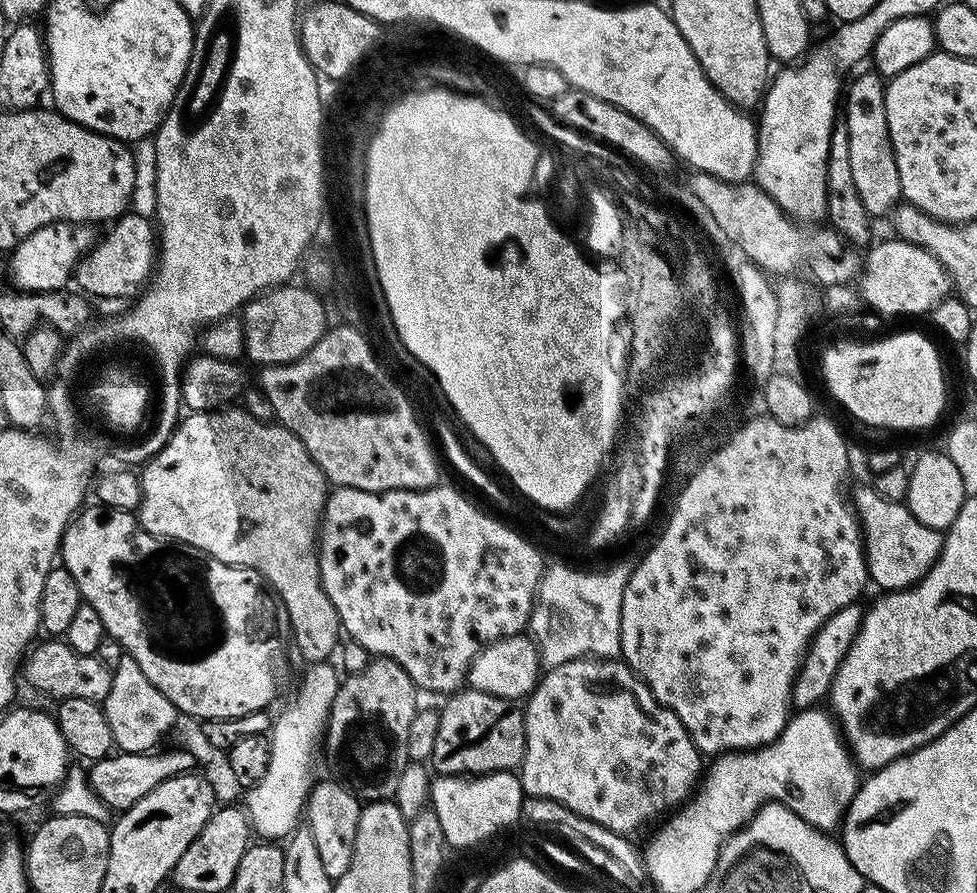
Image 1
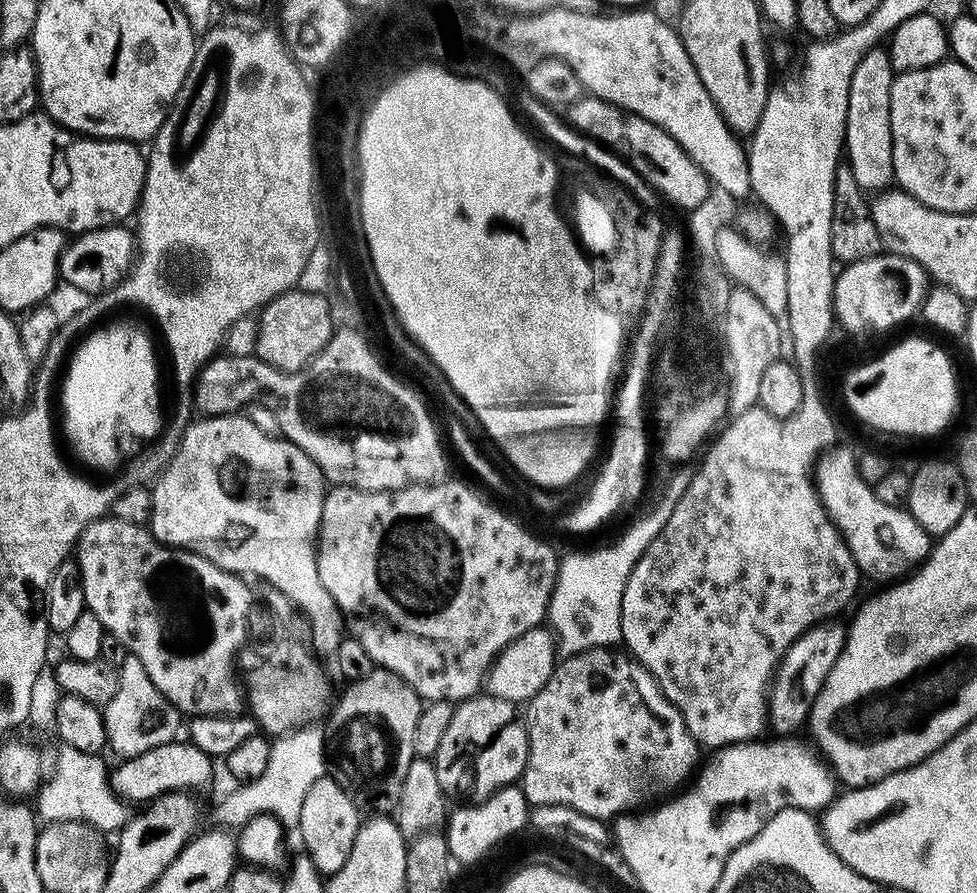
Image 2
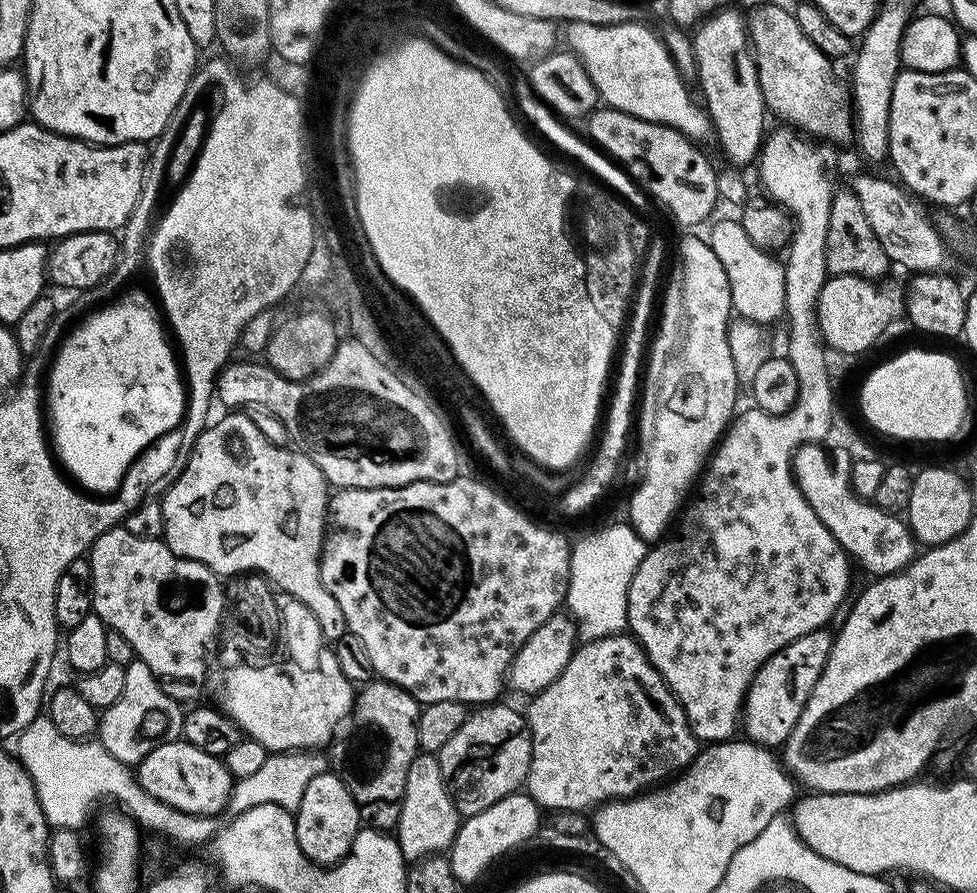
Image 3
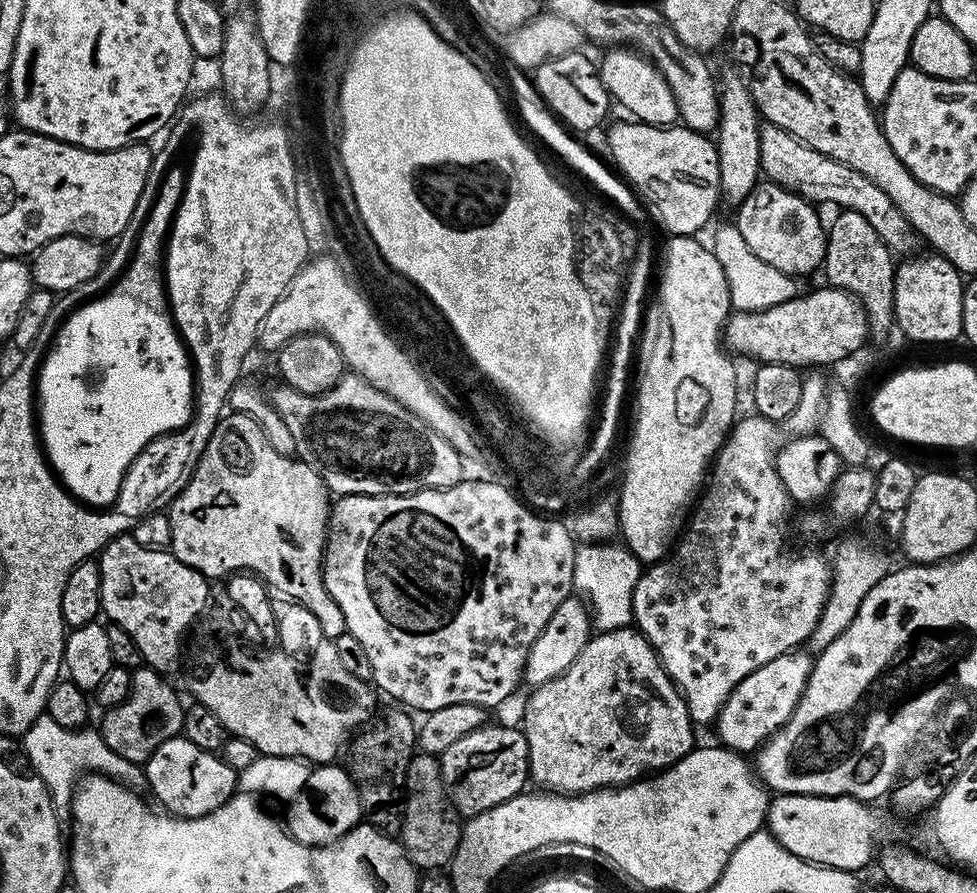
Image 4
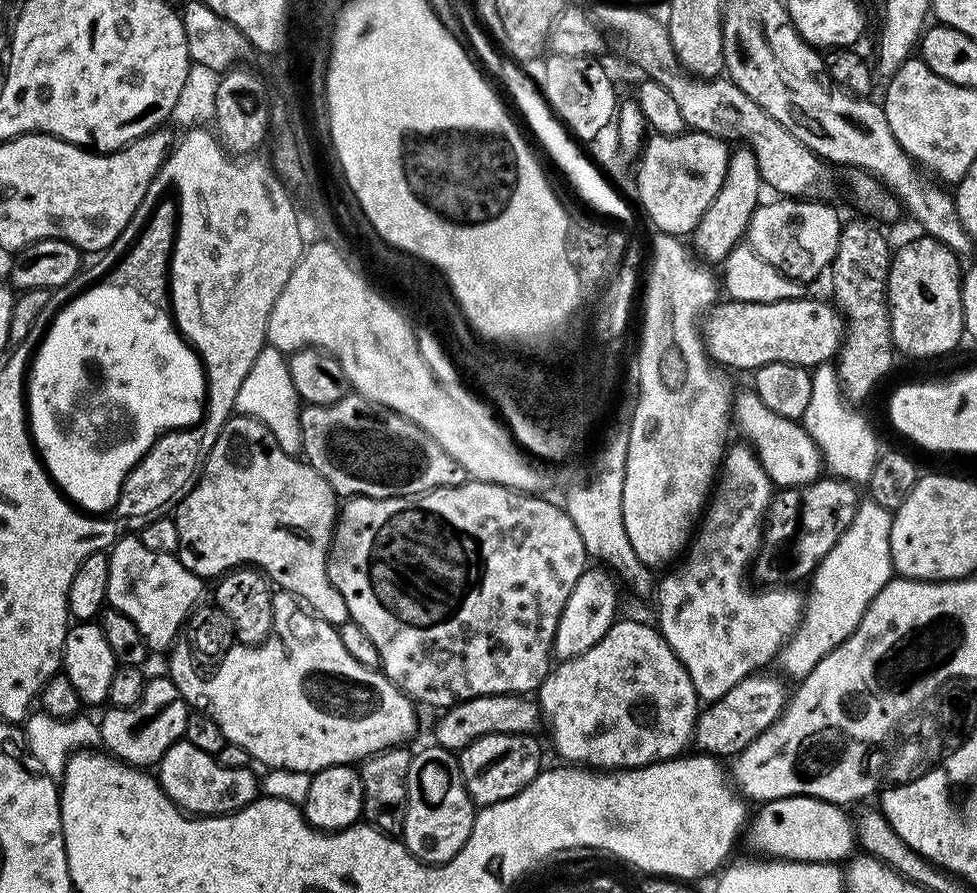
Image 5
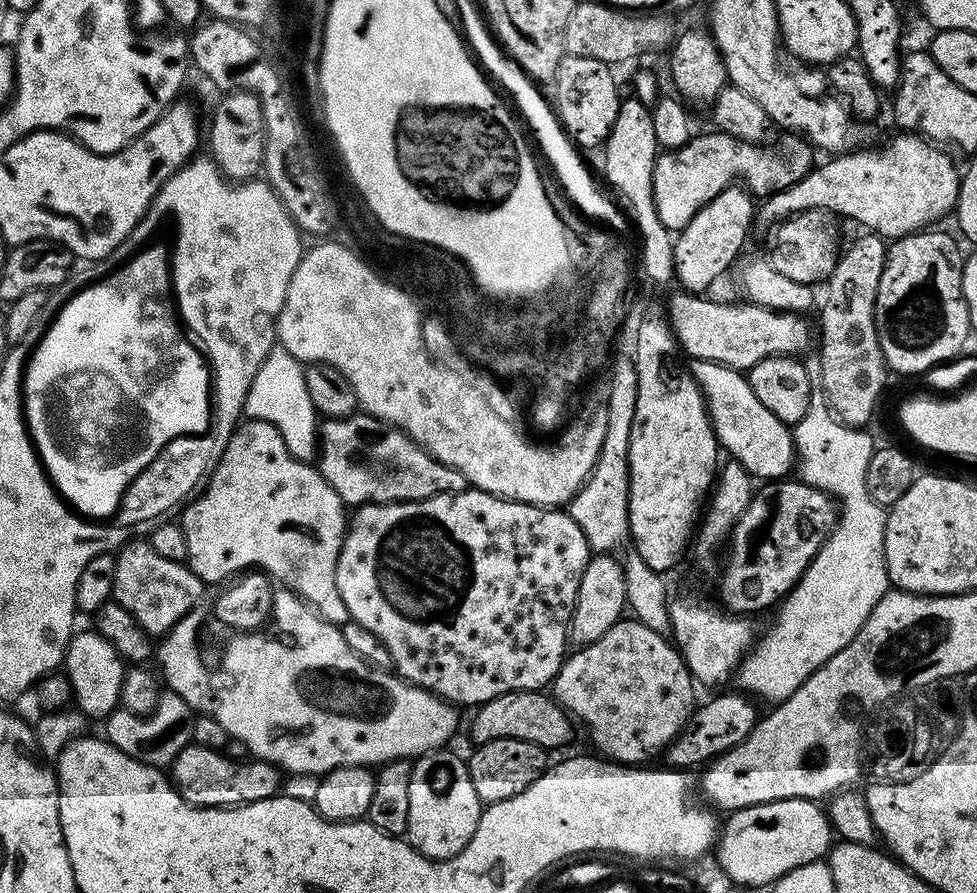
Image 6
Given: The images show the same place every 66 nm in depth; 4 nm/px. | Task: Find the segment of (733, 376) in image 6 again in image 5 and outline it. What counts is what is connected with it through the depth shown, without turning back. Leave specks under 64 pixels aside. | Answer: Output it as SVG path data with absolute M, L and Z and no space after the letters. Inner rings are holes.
M755 390L737 391L732 401L734 428L745 436L747 443L756 453L762 470L766 470L777 489L801 488L814 483L822 476L824 459L820 457L814 438L804 429L803 423L786 418L782 414L774 414L762 398L758 398Z

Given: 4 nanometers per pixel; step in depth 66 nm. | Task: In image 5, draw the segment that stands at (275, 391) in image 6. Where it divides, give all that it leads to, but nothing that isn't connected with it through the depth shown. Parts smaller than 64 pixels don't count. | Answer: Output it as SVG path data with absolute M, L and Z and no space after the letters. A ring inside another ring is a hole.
M266 344L255 358L235 398L237 415L254 417L274 434L278 446L291 456L299 455L301 446L300 399L290 379L287 357L276 347Z

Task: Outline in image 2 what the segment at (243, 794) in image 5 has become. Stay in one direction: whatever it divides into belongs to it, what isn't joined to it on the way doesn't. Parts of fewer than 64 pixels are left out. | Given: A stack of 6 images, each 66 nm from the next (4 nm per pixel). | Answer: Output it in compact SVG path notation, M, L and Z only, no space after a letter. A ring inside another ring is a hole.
M173 742L154 746L154 750L146 750L146 754L129 756L121 759L119 763L120 765L113 767L110 772L110 783L116 795L127 802L151 802L157 796L165 796L168 792L200 794L212 780L214 760L213 757L202 754L202 750L192 744Z

